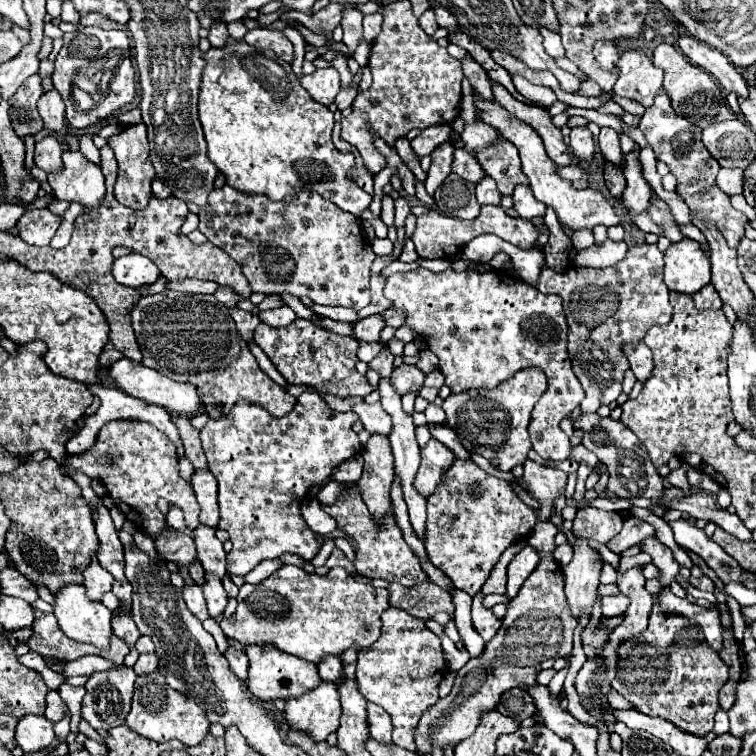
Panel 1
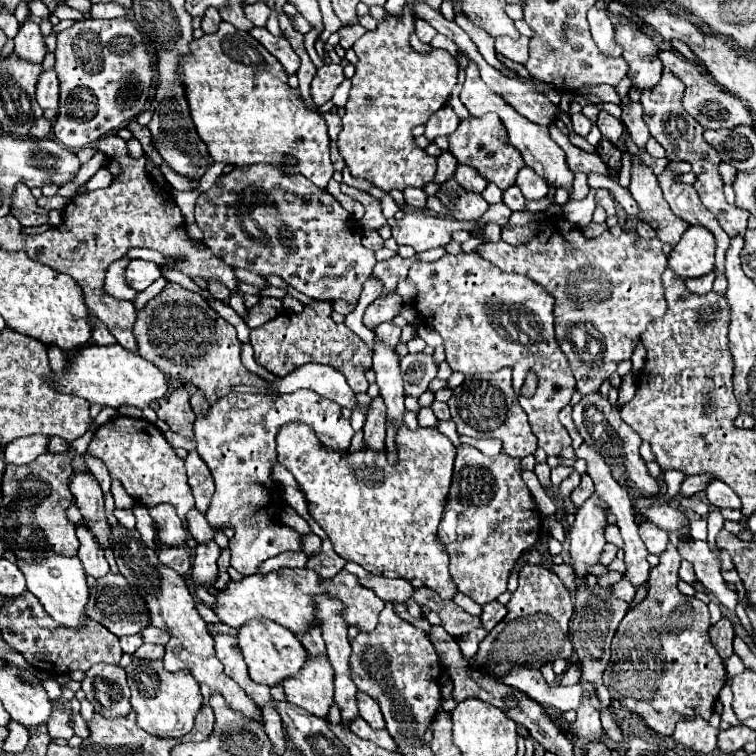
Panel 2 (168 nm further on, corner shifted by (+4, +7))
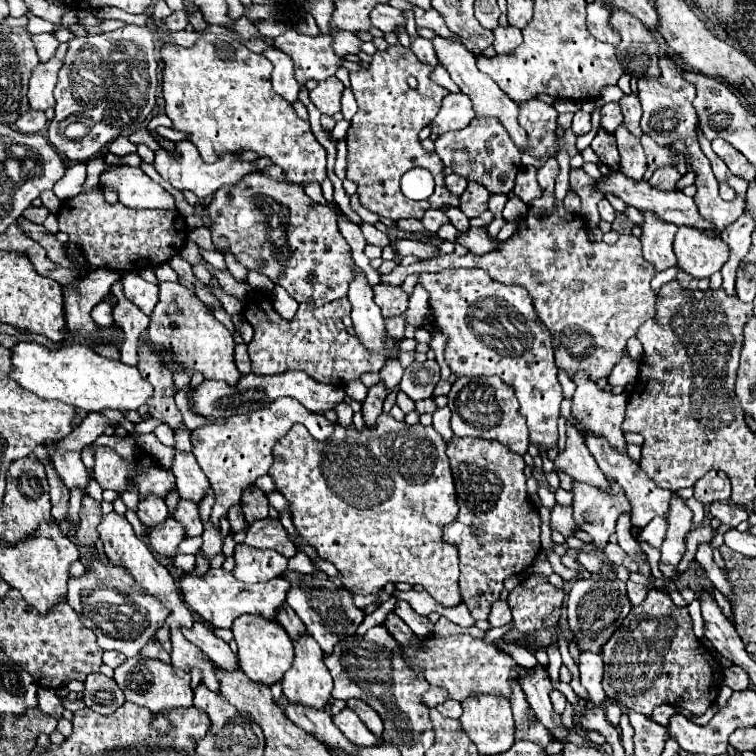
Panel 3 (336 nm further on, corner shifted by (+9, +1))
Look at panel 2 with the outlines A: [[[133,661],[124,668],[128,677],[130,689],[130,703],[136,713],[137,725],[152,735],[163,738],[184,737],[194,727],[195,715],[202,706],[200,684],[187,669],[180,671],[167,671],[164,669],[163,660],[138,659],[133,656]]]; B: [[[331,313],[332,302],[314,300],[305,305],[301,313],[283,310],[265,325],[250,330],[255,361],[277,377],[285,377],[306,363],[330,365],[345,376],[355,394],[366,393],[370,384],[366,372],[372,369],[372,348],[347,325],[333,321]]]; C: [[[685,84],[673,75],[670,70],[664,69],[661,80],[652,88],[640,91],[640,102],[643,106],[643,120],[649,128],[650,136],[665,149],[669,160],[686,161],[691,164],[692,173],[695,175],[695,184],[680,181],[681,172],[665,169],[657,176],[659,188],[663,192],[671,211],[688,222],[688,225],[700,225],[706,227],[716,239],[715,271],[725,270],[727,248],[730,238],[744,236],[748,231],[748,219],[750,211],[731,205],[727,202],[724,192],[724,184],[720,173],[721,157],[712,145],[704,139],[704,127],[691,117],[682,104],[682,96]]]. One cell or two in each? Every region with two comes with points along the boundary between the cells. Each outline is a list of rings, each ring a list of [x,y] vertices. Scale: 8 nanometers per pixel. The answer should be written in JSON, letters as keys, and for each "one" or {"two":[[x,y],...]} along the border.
{"A":"one","B":"one","C":{"two":[[693,184],[692,187],[702,204],[714,216],[729,238]]}}

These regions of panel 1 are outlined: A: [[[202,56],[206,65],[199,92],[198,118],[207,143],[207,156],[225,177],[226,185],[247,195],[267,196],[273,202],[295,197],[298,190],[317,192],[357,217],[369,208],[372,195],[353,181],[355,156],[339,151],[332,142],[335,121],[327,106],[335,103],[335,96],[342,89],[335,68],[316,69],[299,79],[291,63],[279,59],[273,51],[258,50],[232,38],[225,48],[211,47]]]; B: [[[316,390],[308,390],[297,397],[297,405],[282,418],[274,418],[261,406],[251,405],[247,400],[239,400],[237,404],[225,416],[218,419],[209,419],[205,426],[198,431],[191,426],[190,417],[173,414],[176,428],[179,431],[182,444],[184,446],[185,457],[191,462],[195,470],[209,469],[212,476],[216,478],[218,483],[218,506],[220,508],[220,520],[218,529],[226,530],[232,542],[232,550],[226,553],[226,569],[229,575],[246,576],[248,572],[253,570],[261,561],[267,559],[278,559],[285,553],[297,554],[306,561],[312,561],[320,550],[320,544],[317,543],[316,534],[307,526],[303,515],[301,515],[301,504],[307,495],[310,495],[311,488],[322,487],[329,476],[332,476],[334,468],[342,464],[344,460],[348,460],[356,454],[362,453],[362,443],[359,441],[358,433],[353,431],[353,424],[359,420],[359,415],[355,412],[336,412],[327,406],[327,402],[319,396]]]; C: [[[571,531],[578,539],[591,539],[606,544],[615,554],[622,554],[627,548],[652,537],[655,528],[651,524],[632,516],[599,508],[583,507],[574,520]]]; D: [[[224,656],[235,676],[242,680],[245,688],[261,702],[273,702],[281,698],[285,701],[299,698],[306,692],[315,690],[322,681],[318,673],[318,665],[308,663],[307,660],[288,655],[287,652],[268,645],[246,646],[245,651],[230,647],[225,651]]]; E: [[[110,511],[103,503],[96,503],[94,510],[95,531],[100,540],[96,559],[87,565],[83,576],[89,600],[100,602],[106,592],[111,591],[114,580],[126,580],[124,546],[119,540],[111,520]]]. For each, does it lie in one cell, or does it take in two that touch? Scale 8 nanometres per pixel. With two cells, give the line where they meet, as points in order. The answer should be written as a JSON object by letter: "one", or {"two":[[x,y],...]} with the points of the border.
{"A":{"two":[[300,79],[302,87],[314,99],[326,106]]},"B":{"two":[[200,431],[199,439],[208,468]]},"C":{"two":[[624,516],[620,529],[607,544]]},"D":{"two":[[245,651],[244,653],[247,657],[245,683]]},"E":{"two":[[96,558],[105,569],[114,579]]}}

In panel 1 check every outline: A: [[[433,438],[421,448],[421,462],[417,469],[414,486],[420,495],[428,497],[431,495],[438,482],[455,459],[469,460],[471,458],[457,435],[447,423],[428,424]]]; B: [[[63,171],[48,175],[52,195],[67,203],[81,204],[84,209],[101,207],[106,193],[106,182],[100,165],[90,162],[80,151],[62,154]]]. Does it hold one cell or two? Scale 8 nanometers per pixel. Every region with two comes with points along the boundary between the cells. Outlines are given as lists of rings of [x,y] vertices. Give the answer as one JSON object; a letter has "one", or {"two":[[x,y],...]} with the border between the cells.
{"A":{"two":[[433,438],[444,443],[456,458]]},"B":"one"}

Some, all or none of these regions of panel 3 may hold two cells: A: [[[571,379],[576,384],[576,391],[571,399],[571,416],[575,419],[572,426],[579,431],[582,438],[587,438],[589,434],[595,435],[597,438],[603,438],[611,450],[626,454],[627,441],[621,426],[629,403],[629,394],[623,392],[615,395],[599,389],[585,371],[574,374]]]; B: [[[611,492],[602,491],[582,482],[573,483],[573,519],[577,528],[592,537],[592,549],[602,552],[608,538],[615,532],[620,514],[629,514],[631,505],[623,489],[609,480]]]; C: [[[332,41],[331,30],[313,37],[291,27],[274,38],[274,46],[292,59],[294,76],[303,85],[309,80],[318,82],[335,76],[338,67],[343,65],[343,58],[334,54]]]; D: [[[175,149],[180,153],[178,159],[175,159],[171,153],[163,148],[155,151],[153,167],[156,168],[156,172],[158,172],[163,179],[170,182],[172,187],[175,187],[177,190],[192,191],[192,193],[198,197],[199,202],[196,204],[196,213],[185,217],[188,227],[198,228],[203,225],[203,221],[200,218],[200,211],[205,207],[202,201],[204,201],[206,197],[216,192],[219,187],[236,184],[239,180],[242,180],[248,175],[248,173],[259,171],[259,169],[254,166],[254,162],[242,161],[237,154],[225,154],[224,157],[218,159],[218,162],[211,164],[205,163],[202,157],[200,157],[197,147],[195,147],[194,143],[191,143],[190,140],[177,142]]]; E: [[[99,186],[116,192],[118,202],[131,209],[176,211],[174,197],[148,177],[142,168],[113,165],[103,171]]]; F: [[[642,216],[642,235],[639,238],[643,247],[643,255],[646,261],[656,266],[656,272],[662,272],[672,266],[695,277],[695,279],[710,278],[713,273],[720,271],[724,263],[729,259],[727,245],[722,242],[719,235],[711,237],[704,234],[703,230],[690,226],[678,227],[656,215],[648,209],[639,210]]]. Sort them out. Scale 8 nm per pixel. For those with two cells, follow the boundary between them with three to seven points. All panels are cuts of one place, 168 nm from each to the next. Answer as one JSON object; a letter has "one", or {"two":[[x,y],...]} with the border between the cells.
{"A":"one","B":"one","C":"one","D":"one","E":"one","F":{"two":[[678,227],[672,244],[677,265]]}}

